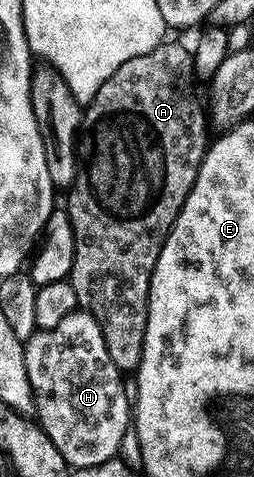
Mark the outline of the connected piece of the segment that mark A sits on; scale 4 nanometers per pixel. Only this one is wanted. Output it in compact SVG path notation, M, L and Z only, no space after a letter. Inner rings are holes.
M161 43L146 55L122 63L122 67L98 87L91 105L82 113L82 128L76 141L76 177L66 193L66 208L76 244L70 274L76 300L100 322L110 357L122 371L135 371L140 367L152 272L164 240L194 187L206 152L206 109L200 106L192 90L193 54L180 45L168 44Z

